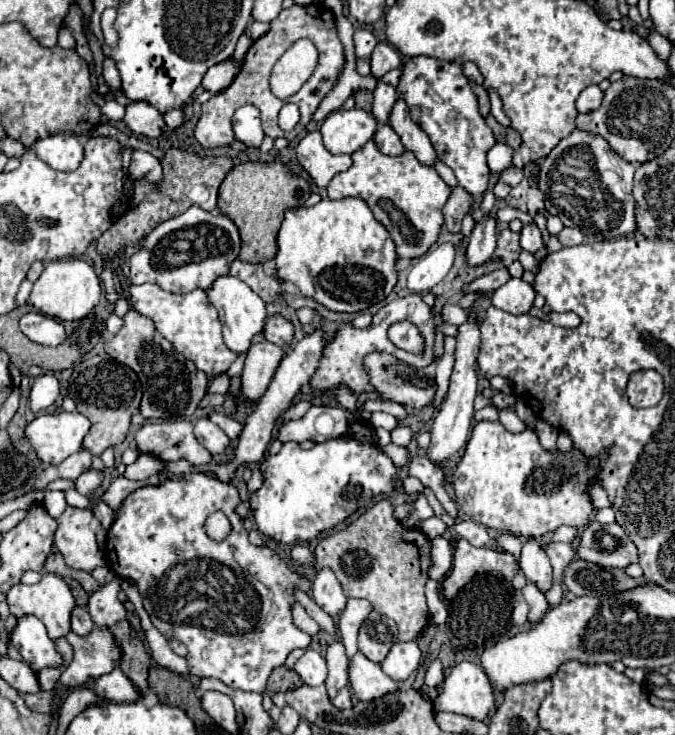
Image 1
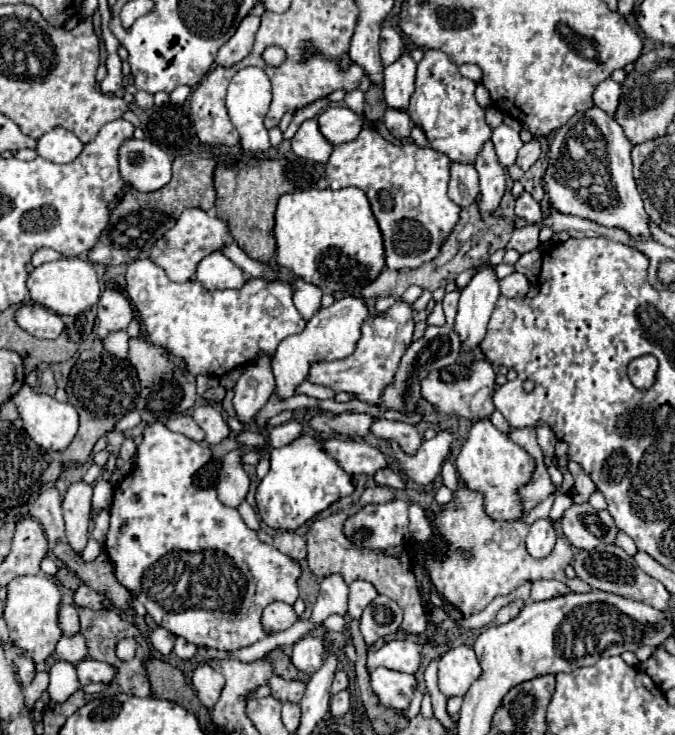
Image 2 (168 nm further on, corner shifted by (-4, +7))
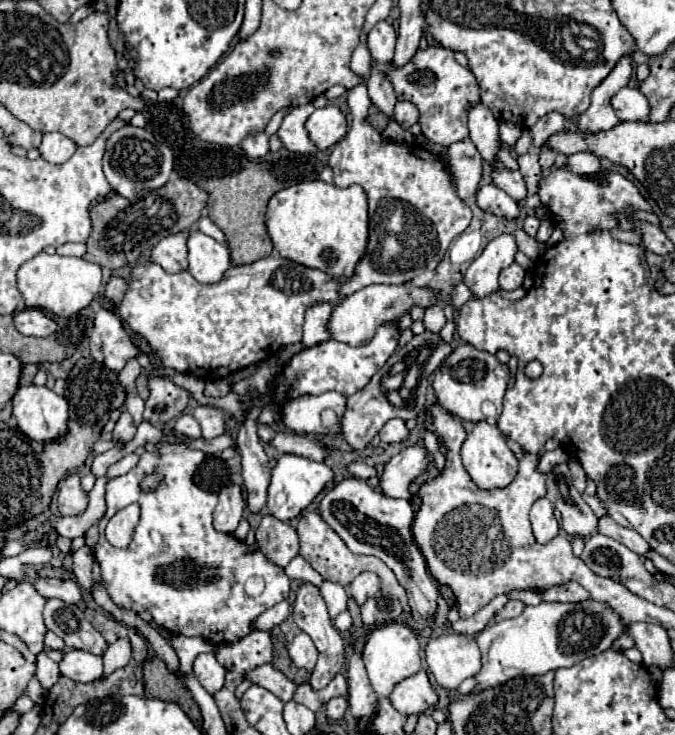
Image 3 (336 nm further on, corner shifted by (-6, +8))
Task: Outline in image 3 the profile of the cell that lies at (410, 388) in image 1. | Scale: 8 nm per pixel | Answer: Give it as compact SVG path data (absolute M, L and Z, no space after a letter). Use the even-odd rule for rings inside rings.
M466 343L466 345L456 347L446 357L446 363L442 363L442 367L434 373L432 387L434 387L434 393L436 393L438 403L448 413L456 415L462 421L478 423L478 421L488 419L482 413L482 403L484 401L492 401L496 405L498 413L502 411L502 397L506 393L506 385L508 385L508 379L510 377L512 375L508 371L508 367L506 365L500 365L494 355L484 353L484 351L476 351L474 347L470 347ZM496 369L500 369L500 371L496 371Z

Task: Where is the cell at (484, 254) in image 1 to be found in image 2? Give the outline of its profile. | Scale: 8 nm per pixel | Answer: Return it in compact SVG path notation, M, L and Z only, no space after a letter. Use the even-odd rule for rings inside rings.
M492 140L484 142L484 148L478 152L476 162L474 162L478 174L480 174L480 214L488 216L498 210L500 198L506 188L506 168L498 162L498 156L494 152Z

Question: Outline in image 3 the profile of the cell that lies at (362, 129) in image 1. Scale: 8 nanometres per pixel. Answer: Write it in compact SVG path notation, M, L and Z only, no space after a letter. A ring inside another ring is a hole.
M326 105L310 115L310 119L306 121L306 129L316 147L324 151L336 145L346 135L348 121L346 115L336 105Z

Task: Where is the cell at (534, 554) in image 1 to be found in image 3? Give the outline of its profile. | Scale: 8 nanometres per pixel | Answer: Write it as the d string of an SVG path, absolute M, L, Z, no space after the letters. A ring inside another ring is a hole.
M538 499L530 511L532 531L540 545L550 543L558 535L558 521L552 513L552 503L548 499Z

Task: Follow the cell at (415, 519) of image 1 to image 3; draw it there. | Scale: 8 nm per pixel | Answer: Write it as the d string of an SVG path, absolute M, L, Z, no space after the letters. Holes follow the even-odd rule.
M346 479L328 491L320 503L320 515L326 523L342 537L348 549L356 555L374 555L382 559L398 577L408 593L412 617L416 621L432 619L436 613L436 602L440 597L439 584L428 573L426 561L418 551L412 537L414 511L406 499L392 499L374 491L362 479Z

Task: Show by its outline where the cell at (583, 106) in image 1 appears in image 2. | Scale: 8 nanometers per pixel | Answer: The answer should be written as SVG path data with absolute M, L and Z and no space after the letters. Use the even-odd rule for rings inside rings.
M612 78L600 82L598 88L594 90L594 104L604 112L614 114L618 102L620 102L620 84L616 84Z

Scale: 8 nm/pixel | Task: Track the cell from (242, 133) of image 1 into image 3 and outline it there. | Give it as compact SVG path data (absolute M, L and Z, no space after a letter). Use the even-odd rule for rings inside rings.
M264 131L248 135L242 143L242 149L248 157L264 157L270 151L270 143L268 143L268 135Z

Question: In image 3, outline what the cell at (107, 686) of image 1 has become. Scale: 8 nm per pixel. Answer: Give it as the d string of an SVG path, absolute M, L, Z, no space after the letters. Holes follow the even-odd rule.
M68 651L60 661L60 673L78 683L92 683L102 677L102 657L88 651Z

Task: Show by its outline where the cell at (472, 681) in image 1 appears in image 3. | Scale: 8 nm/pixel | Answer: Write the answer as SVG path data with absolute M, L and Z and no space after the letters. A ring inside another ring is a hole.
M460 633L442 635L426 645L426 663L432 671L432 675L436 677L436 681L444 689L458 689L458 685L464 679L474 677L480 671L480 651L478 651L476 641L468 635L460 635Z

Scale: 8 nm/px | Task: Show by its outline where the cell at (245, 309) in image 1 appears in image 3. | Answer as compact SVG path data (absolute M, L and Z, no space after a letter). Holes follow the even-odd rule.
M192 231L188 239L188 271L200 283L218 283L232 267L228 247L216 243L202 231Z

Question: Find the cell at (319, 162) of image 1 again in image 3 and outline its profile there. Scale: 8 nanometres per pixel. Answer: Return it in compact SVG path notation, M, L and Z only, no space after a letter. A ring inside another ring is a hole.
M298 105L294 107L282 121L278 129L278 137L282 139L284 147L292 153L318 153L318 147L312 143L308 131L306 131L306 121L312 115L314 105Z

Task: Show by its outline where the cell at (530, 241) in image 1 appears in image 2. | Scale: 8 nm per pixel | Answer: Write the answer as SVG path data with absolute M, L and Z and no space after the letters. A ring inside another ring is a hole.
M526 190L516 198L516 214L520 218L526 218L528 222L540 222L542 220L542 210L540 210L538 202Z

